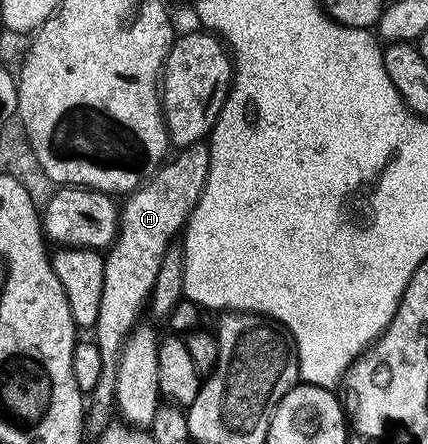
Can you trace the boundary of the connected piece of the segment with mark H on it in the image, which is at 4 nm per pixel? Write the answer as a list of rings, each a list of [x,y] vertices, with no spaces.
[[[208,144],[187,145],[178,153],[181,154],[170,156],[149,180],[124,198],[125,206],[123,203],[119,209],[117,238],[104,254],[103,296],[99,318],[93,326],[93,339],[101,353],[102,371],[91,392],[89,411],[92,424],[94,421],[97,427],[106,424],[105,415],[116,402],[117,362],[121,349],[142,320],[141,312],[146,312],[163,255],[167,254],[169,245],[178,240],[207,183]]]

